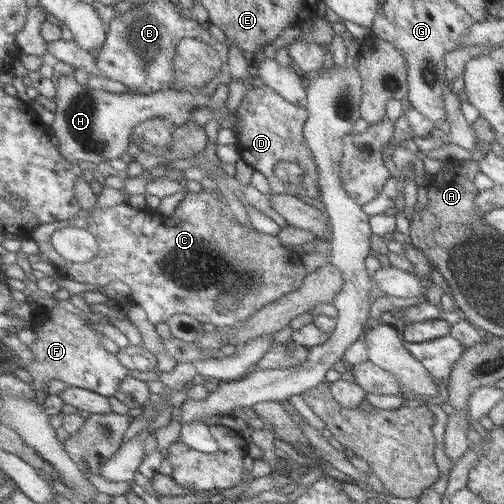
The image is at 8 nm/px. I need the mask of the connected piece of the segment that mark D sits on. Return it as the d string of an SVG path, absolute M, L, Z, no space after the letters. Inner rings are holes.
M260 84L246 90L239 105L236 116L240 118L236 132L236 148L240 159L265 176L273 195L287 194L293 197L319 197L317 188L317 171L311 151L304 143L302 128L307 118L306 110L283 100L271 87ZM278 161L292 162L302 168L302 176L298 184L281 183L275 175L274 165Z

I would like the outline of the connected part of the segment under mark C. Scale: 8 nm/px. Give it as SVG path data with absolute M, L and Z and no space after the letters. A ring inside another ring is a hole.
M79 175L73 184L73 197L77 201L79 211L90 211L63 221L64 227L81 228L89 232L97 241L97 254L83 264L71 264L58 256L50 246L51 234L58 225L50 223L37 226L30 239L37 243L39 254L47 258L59 276L81 284L103 287L111 282L122 282L129 287L129 302L139 305L146 314L151 325L165 323L171 315L188 314L199 323L207 323L219 329L233 328L235 324L245 321L262 306L277 300L280 296L295 290L302 284L306 272L300 262L300 256L291 249L284 248L276 236L261 234L256 230L248 230L238 222L230 222L222 214L222 204L215 193L207 193L202 188L199 193L187 192L181 196L177 207L169 217L163 217L151 210L135 211L127 203L115 204L109 208L93 208L97 197ZM231 293L238 298L236 306L225 310L216 304L218 294Z

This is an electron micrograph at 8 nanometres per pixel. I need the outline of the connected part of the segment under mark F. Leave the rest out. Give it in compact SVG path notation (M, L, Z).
M56 304L51 308L35 305L30 317L29 329L35 338L27 344L30 363L26 371L31 376L34 390L46 390L49 380L61 380L67 387L82 388L108 397L114 396L119 383L129 377L129 370L117 360L115 354L101 346L98 332L87 326L88 319L68 313Z

